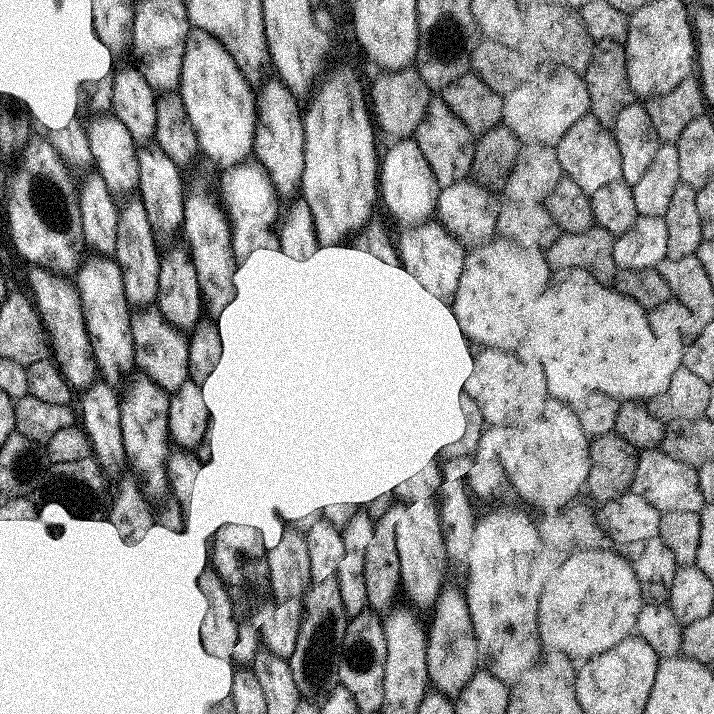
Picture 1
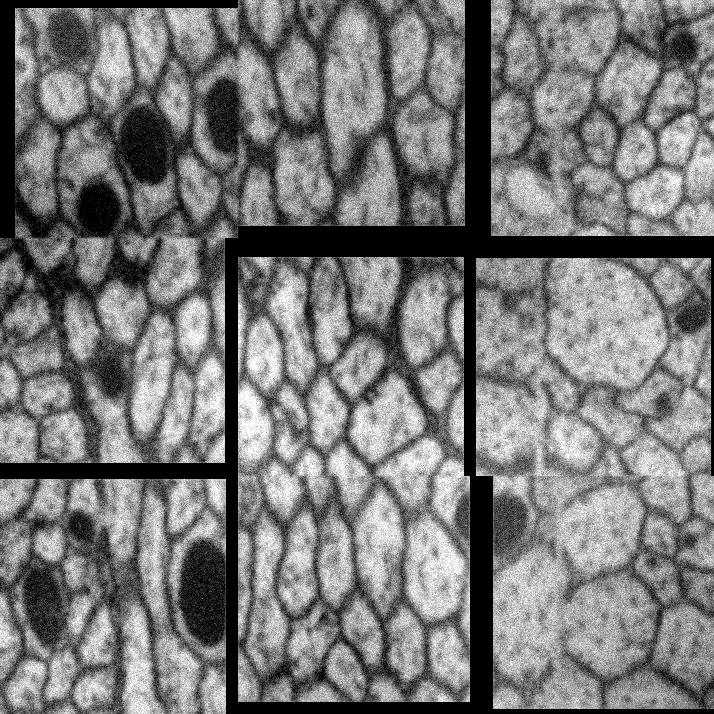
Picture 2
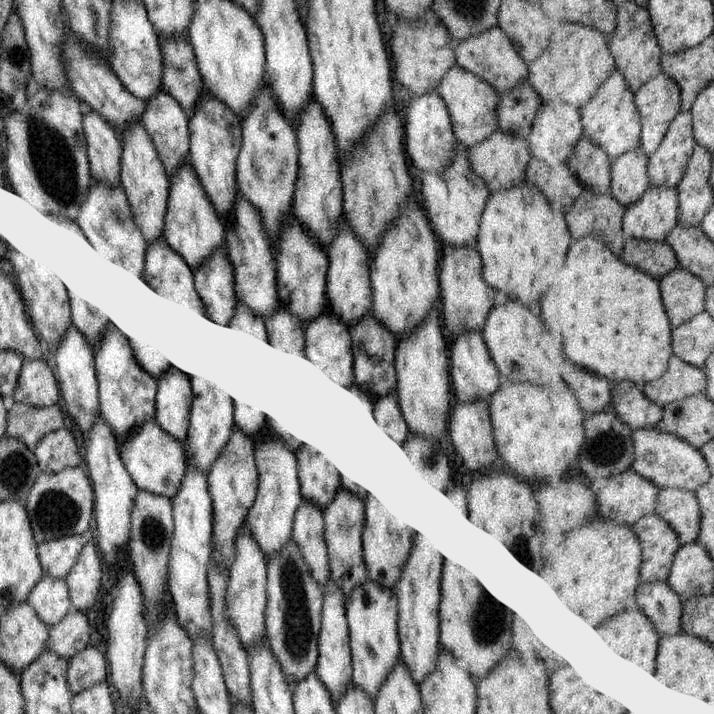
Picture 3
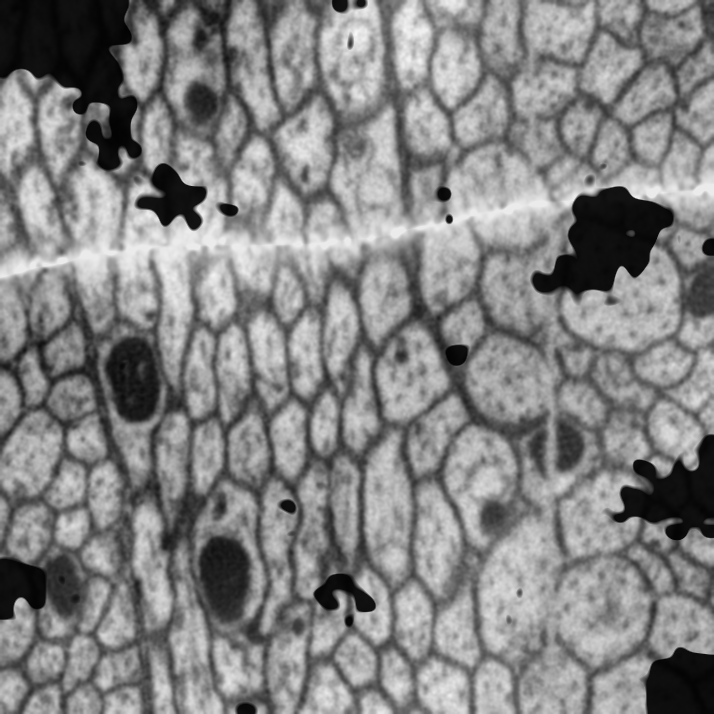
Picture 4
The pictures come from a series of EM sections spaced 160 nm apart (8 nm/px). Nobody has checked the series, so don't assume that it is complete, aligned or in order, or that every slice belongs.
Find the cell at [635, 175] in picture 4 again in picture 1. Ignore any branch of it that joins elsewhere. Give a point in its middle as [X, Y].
[645, 247]

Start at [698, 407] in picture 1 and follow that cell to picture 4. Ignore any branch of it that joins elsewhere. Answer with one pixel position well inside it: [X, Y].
[666, 365]

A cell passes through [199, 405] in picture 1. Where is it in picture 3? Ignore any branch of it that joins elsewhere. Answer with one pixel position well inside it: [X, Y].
[173, 395]

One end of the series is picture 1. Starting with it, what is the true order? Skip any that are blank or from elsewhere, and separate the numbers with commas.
1, 3, 2, 4

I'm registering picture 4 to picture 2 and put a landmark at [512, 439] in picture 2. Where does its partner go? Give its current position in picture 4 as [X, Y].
[525, 418]

